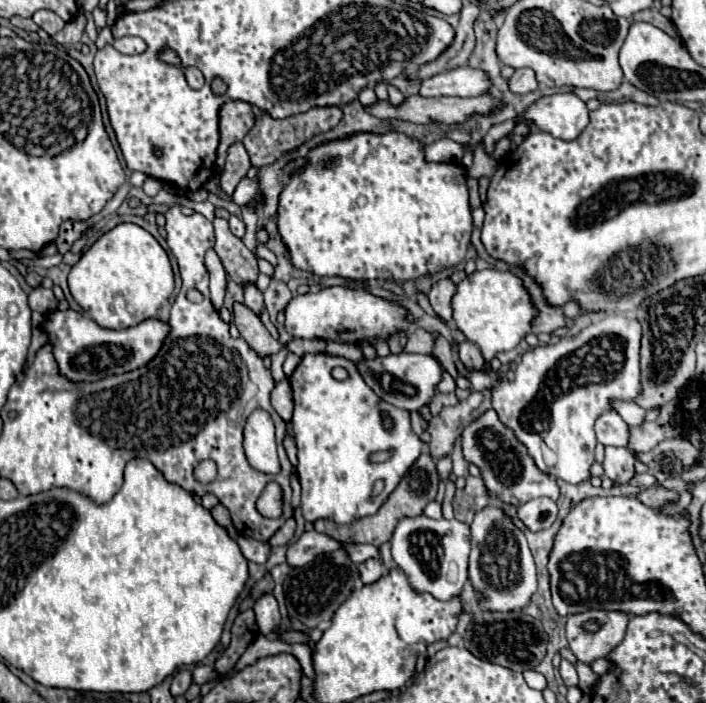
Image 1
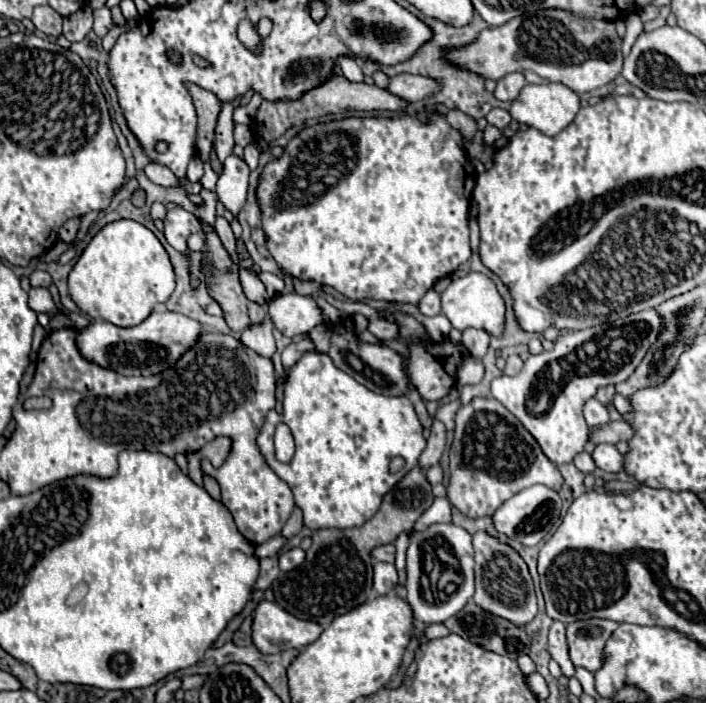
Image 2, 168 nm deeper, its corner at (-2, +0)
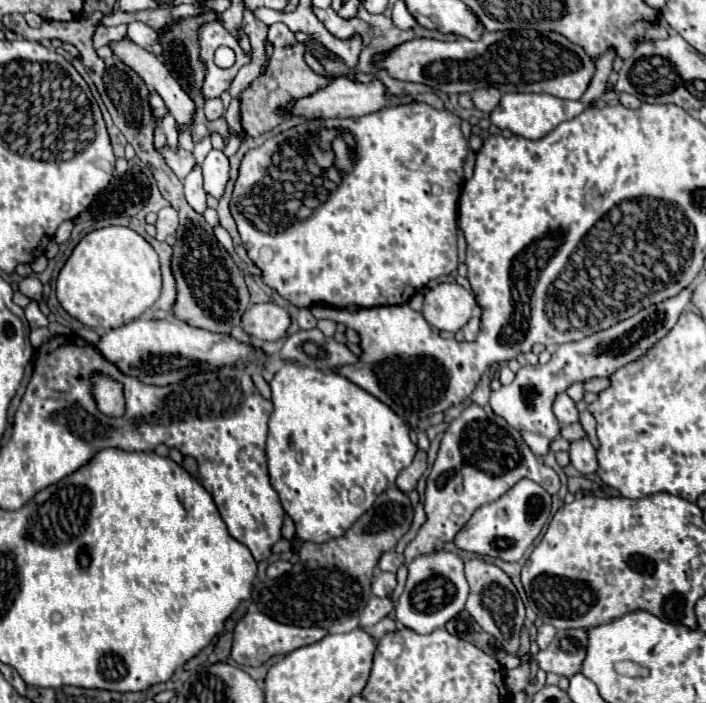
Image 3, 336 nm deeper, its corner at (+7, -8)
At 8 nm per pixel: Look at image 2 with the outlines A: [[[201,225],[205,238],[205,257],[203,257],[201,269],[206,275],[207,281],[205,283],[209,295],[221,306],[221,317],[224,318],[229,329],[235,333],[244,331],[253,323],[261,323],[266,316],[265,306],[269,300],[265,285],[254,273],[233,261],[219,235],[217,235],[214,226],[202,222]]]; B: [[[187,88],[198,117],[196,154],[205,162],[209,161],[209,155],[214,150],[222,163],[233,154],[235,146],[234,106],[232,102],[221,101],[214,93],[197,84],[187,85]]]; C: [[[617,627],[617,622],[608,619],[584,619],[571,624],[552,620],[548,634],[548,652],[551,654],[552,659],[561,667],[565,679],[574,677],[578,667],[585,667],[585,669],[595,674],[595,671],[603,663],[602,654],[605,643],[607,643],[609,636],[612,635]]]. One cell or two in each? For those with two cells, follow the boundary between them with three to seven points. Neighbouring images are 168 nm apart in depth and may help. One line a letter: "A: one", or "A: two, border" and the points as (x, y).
A: two, border (240, 266), (238, 279), (242, 291), (250, 300), (264, 307)
B: two, border (222, 101), (219, 113), (216, 116), (213, 149)
C: two, border (566, 624), (565, 638), (568, 657), (576, 667)

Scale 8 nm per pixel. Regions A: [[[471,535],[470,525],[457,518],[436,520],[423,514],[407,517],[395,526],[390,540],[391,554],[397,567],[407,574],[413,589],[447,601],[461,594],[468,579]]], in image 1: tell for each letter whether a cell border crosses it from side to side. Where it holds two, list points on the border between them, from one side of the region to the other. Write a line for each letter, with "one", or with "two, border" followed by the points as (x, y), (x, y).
A: one

